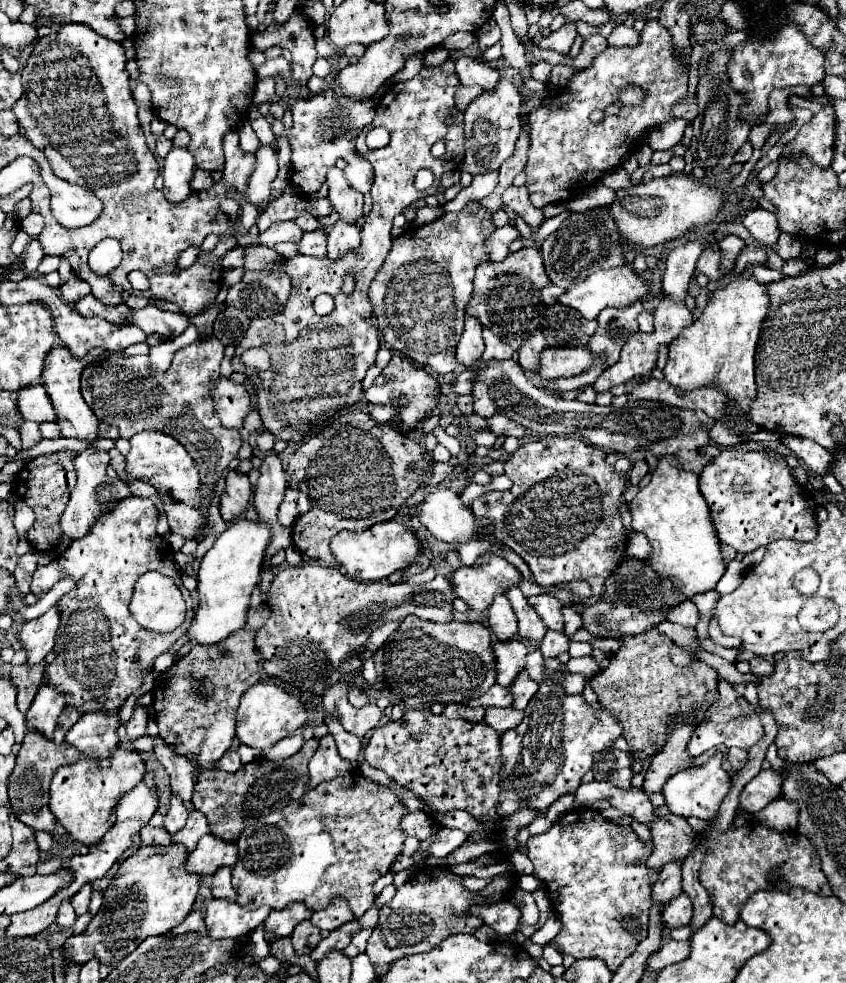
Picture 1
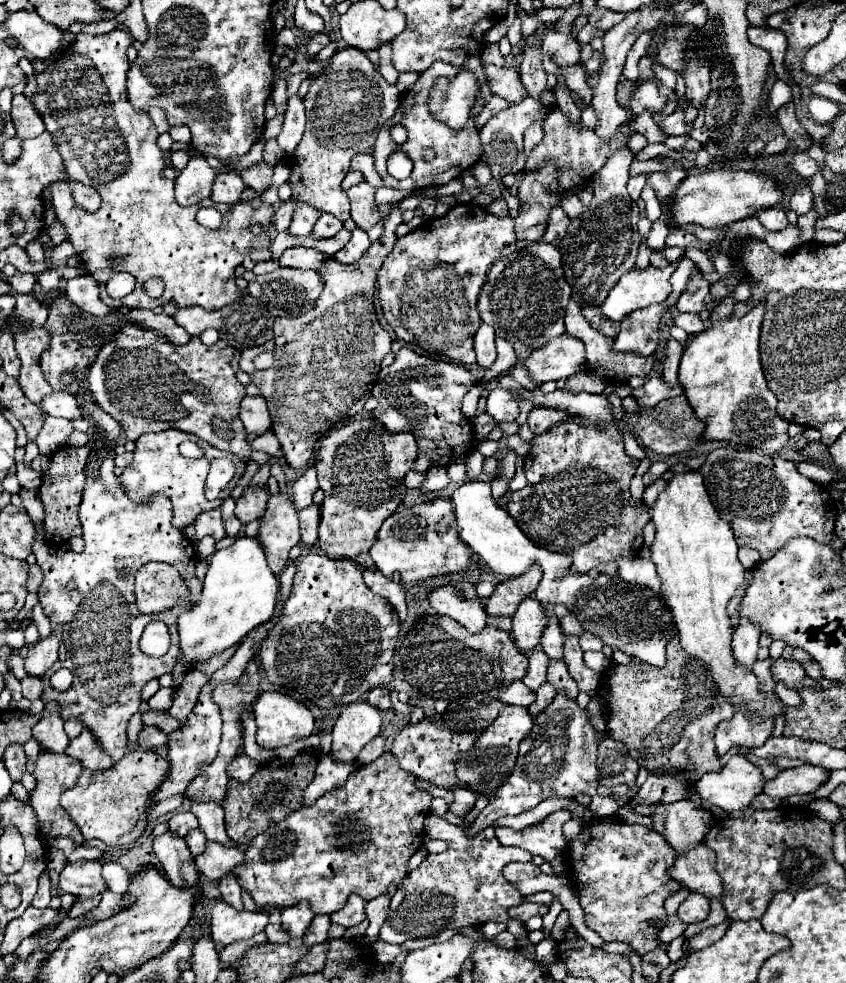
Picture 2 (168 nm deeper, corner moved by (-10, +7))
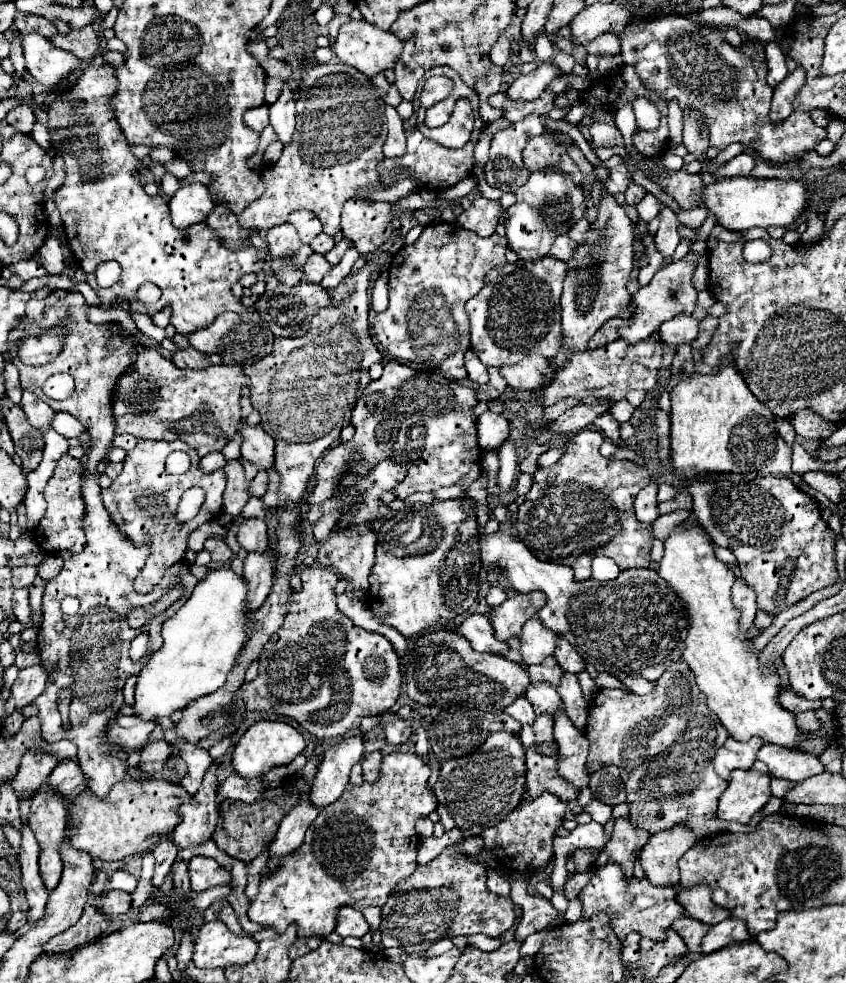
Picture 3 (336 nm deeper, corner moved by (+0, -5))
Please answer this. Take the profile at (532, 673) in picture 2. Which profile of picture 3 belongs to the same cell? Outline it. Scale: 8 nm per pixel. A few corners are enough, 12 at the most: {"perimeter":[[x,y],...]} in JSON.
{"perimeter":[[543,682],[531,684],[525,698],[537,716],[565,712],[559,692]]}

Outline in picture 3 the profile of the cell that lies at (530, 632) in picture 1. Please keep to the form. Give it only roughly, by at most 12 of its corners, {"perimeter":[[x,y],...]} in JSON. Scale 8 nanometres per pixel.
{"perimeter":[[553,656],[529,666],[533,684],[547,682],[557,688],[563,672]]}

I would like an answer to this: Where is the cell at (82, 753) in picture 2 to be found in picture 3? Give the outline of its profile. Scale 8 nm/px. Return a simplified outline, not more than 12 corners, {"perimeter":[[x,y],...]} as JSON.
{"perimeter":[[63,760],[45,786],[69,802],[85,790],[75,760]]}

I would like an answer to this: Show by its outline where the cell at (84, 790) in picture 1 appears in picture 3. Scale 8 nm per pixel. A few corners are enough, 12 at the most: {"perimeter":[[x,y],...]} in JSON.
{"perimeter":[[121,780],[69,806],[73,848],[143,854],[193,802],[181,784]]}

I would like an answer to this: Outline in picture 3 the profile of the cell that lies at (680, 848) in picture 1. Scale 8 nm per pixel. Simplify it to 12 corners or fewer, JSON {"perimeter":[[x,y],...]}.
{"perimeter":[[707,886],[683,888],[679,902],[687,914],[709,926],[731,912],[711,900]]}

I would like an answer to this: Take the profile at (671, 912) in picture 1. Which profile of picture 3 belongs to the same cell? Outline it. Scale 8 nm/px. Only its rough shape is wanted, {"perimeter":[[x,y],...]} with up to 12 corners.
{"perimeter":[[683,916],[673,930],[693,954],[701,954],[701,940],[709,932],[707,924]]}

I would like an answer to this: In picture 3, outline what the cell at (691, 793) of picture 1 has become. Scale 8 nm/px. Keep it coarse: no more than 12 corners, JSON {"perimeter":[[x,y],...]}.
{"perimeter":[[733,772],[717,816],[749,824],[771,798],[771,776]]}

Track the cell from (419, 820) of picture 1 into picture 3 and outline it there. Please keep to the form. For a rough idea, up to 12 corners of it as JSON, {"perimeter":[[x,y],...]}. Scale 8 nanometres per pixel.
{"perimeter":[[457,846],[403,878],[383,906],[385,948],[499,938],[511,898]]}

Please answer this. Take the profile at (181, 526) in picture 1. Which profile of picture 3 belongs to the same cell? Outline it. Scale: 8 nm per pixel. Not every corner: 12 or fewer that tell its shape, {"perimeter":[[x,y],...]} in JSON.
{"perimeter":[[209,538],[205,550],[215,560],[227,562],[233,558],[225,542]]}

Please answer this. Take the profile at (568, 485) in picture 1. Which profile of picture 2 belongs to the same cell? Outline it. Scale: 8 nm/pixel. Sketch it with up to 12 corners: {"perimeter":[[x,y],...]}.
{"perimeter":[[611,428],[533,436],[507,512],[571,572],[617,578],[649,508]]}

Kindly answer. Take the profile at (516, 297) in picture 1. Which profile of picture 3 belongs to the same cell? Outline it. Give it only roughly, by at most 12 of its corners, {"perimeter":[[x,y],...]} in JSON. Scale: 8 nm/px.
{"perimeter":[[565,262],[489,272],[471,348],[499,368],[561,346]]}

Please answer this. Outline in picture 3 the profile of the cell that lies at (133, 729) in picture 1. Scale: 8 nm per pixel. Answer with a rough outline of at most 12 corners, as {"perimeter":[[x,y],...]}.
{"perimeter":[[165,740],[151,742],[141,752],[145,774],[161,772],[171,756]]}

